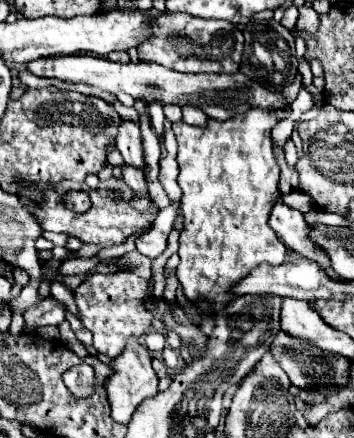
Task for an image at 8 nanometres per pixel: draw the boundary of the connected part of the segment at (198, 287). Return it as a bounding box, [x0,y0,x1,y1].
[172,108,286,312]

